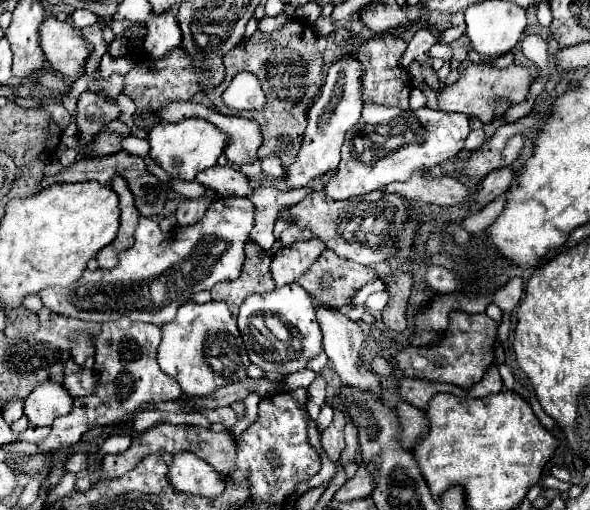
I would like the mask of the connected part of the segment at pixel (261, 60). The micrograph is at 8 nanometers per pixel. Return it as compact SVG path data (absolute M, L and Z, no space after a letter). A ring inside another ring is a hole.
M291 18L283 28L271 32L271 34L263 34L263 32L255 32L245 44L235 46L233 52L225 54L223 58L225 64L225 80L219 86L205 86L203 92L205 96L213 102L215 110L221 112L221 92L229 86L229 82L233 80L233 76L237 72L251 72L259 78L261 88L267 96L267 102L261 110L253 110L253 112L239 112L239 116L255 120L261 126L261 134L269 138L263 138L257 155L259 159L265 159L269 154L279 154L277 150L277 136L279 136L279 126L289 126L289 136L293 142L293 148L289 154L281 154L281 164L283 170L287 172L289 166L295 162L295 154L299 152L301 146L301 138L299 138L299 130L301 124L307 124L307 108L311 106L315 94L319 92L321 84L323 84L323 52L317 50L317 32L311 24L305 24L297 18Z

